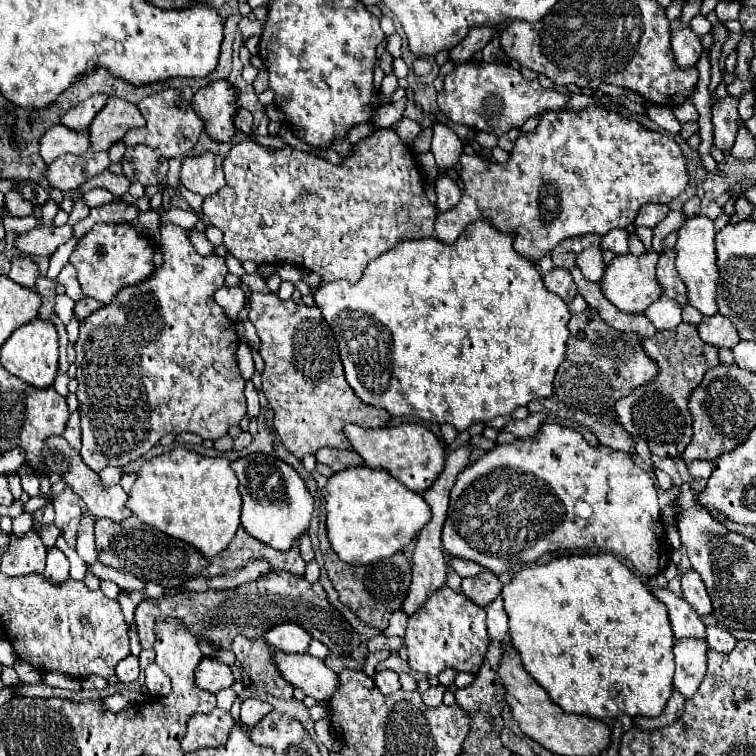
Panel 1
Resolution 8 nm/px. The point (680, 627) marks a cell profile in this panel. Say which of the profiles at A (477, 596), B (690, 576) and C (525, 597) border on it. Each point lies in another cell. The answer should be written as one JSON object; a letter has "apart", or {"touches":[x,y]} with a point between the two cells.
{"A":"apart","B":{"touches":[691,606]},"C":{"touches":[666,609]}}

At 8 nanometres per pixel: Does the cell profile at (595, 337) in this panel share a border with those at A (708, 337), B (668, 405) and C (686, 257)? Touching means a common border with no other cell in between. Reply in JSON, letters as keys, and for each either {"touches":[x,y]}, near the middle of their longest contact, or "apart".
{"A":"apart","B":{"touches":[644,382]},"C":"apart"}

